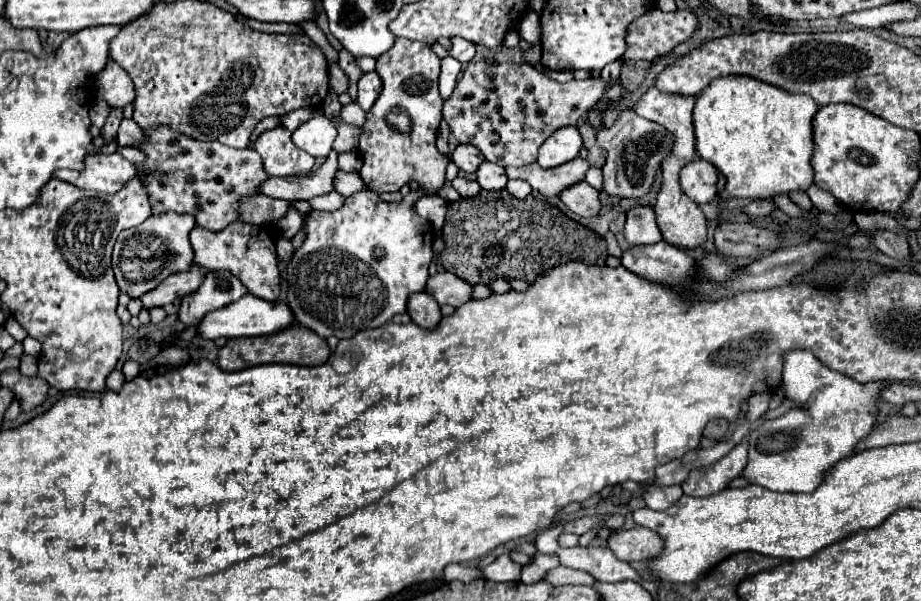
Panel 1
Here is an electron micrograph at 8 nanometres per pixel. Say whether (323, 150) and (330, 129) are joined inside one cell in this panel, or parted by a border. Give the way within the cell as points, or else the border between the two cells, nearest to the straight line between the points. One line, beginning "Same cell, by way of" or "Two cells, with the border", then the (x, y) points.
Same cell, by way of (327, 140)

